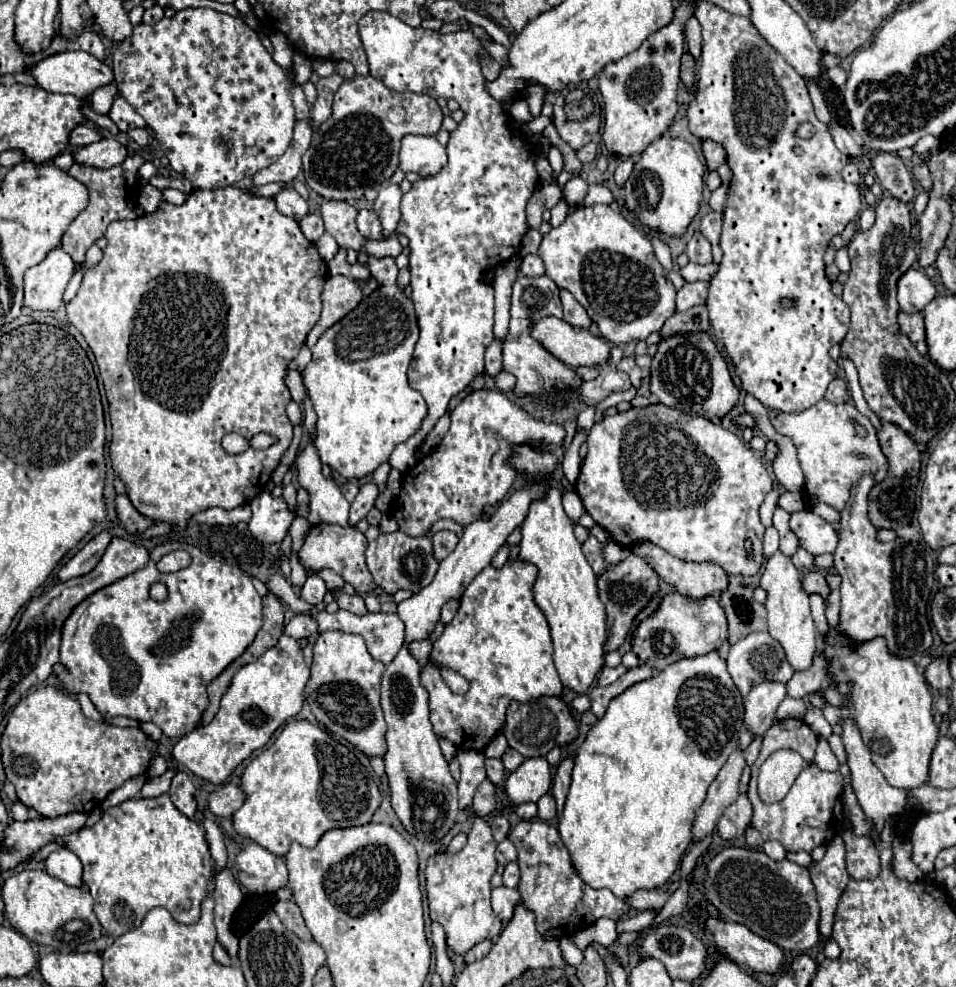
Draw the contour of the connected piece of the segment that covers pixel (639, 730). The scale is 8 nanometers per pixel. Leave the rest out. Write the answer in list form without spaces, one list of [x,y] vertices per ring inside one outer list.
[[[710,652],[704,656],[696,656],[696,658],[682,658],[670,666],[666,666],[658,676],[638,682],[634,686],[630,686],[626,692],[622,692],[620,696],[616,696],[606,714],[592,726],[592,730],[588,732],[584,744],[580,746],[576,758],[574,758],[574,772],[572,772],[572,784],[570,784],[570,792],[564,804],[564,812],[562,812],[562,820],[558,826],[560,838],[564,842],[564,846],[570,852],[570,860],[572,860],[572,868],[576,870],[576,874],[580,876],[580,880],[584,880],[588,886],[592,886],[594,890],[600,888],[608,888],[612,890],[614,896],[626,900],[630,898],[636,890],[656,890],[660,886],[664,886],[670,876],[680,868],[680,860],[686,854],[688,846],[692,844],[694,836],[692,836],[692,824],[696,818],[696,808],[700,808],[700,804],[706,798],[706,790],[712,784],[712,780],[718,776],[720,768],[724,766],[724,762],[728,760],[728,756],[732,754],[732,750],[738,744],[738,732],[742,728],[742,718],[744,718],[744,704],[742,704],[742,696],[736,690],[728,670],[726,670],[726,662],[718,656],[718,652]]]

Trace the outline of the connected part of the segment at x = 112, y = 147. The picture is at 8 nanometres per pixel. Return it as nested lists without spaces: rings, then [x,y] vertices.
[[[102,138],[100,142],[94,142],[90,146],[78,148],[74,152],[76,164],[102,168],[102,170],[108,170],[112,166],[122,164],[126,156],[128,156],[126,148],[118,140],[114,140],[114,138]]]

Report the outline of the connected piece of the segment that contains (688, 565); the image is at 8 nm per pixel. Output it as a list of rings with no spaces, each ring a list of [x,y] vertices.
[[[642,542],[638,546],[632,548],[634,554],[642,556],[656,572],[658,576],[668,582],[676,592],[680,592],[682,596],[688,596],[692,600],[700,600],[704,596],[712,596],[712,594],[722,594],[724,588],[728,588],[728,574],[716,566],[716,564],[694,564],[694,562],[684,562],[672,554],[668,554],[666,550],[662,550],[660,546],[654,546],[650,542]]]

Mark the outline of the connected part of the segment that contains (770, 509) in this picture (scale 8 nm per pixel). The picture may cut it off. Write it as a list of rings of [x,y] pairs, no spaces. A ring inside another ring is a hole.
[[[772,490],[772,492],[766,496],[766,500],[764,500],[762,508],[760,508],[760,518],[762,518],[762,524],[764,524],[764,526],[772,526],[772,514],[774,514],[774,506],[776,506],[778,496],[780,496],[780,492],[778,492],[778,490]]]

